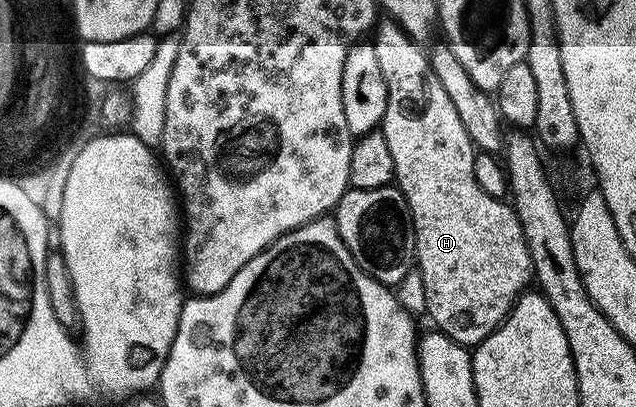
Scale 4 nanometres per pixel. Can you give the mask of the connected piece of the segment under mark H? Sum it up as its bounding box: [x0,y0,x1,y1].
[370,24,533,347]

